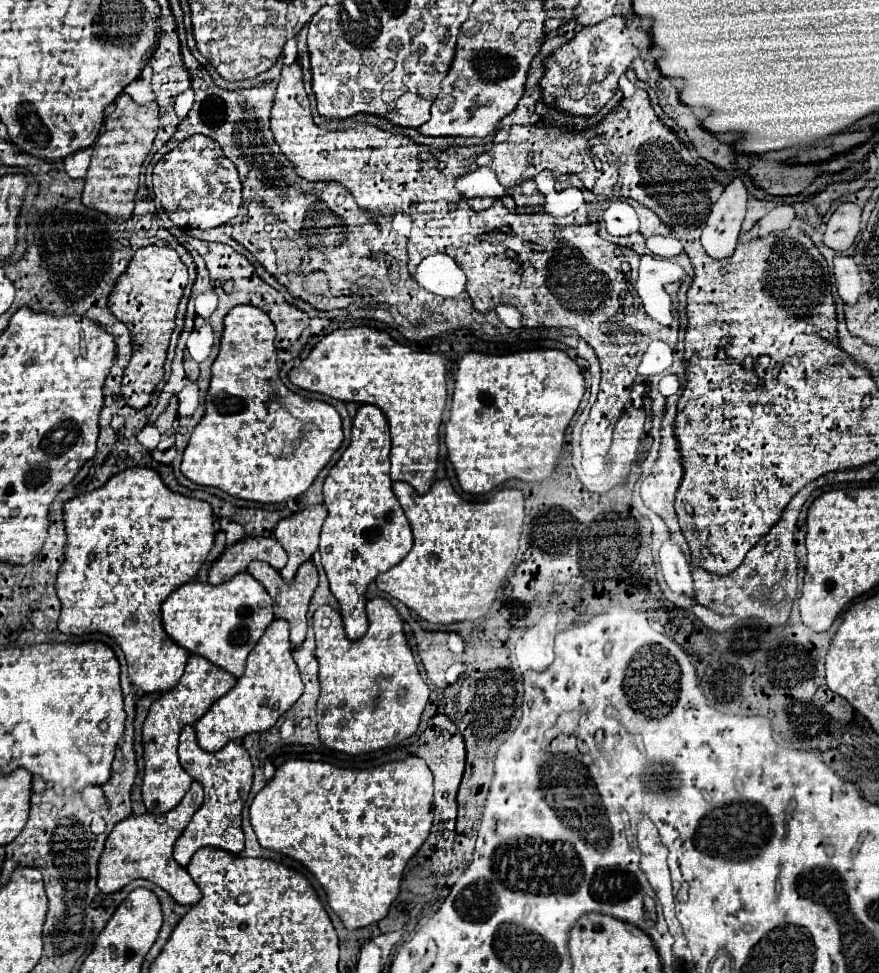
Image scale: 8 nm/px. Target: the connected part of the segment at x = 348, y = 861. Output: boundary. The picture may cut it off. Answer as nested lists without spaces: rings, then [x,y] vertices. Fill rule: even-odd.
[[[416,755],[373,769],[346,769],[322,761],[290,759],[254,797],[250,805],[252,829],[262,847],[280,851],[314,873],[328,895],[328,905],[348,929],[360,929],[386,917],[398,895],[408,859],[428,839],[434,819],[432,771]]]

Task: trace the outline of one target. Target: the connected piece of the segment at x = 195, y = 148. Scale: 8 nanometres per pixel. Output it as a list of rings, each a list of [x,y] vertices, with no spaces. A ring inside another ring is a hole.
[[[192,135],[168,151],[154,165],[152,183],[154,195],[160,199],[172,223],[184,229],[212,229],[228,223],[238,215],[242,205],[242,189],[234,163],[224,155],[222,147],[206,135]]]

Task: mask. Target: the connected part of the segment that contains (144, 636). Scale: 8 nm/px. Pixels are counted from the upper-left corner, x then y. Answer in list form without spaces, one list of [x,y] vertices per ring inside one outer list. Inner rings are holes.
[[[132,467],[110,477],[100,489],[66,501],[64,525],[68,543],[66,559],[56,579],[58,599],[62,601],[58,629],[68,635],[104,633],[112,637],[126,655],[130,681],[146,693],[176,687],[184,673],[188,651],[166,635],[160,621],[160,605],[172,591],[198,575],[198,569],[214,545],[216,531],[210,503],[170,491],[150,467]]]

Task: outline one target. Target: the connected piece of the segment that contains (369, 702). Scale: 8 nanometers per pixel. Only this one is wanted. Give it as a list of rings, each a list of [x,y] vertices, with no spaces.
[[[374,597],[366,603],[366,614],[369,621],[368,631],[362,639],[350,641],[344,633],[342,617],[332,607],[320,607],[312,621],[314,621],[314,635],[316,635],[316,659],[320,663],[320,699],[318,699],[318,733],[320,741],[340,753],[360,755],[376,749],[384,749],[388,745],[396,745],[408,737],[412,737],[418,729],[420,715],[428,703],[428,685],[420,677],[418,665],[406,641],[402,619],[398,611],[384,599]]]

